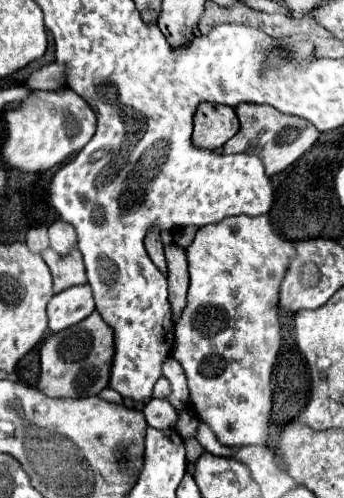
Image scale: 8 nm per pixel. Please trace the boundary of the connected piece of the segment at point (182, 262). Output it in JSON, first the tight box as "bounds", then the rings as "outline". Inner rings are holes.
{"bounds":[164,245,188,321],"outline":[[[164,245],[164,251],[168,267],[168,299],[172,303],[172,319],[176,321],[182,307],[186,305],[186,289],[188,289],[186,251],[178,245]]]}

